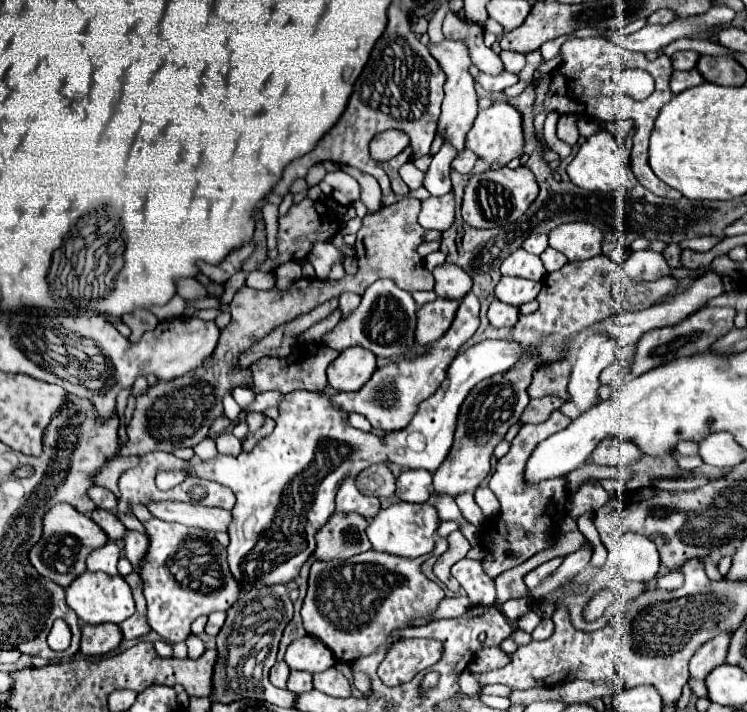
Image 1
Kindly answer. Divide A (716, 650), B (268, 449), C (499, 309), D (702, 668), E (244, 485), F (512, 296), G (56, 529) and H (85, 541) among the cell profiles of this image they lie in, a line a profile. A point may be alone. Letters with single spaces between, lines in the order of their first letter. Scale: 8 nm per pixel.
A D
B E
C
F
G H

